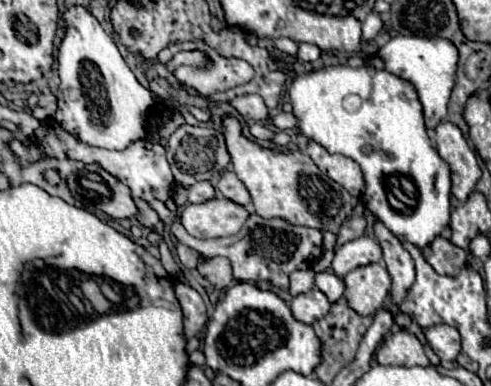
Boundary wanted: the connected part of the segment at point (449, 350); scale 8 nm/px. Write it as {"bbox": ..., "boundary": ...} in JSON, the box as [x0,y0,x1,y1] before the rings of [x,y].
{"bbox":[425,324,461,360],"boundary":[[[437,324],[425,330],[427,342],[441,360],[455,360],[461,352],[461,336],[453,326]]]}

